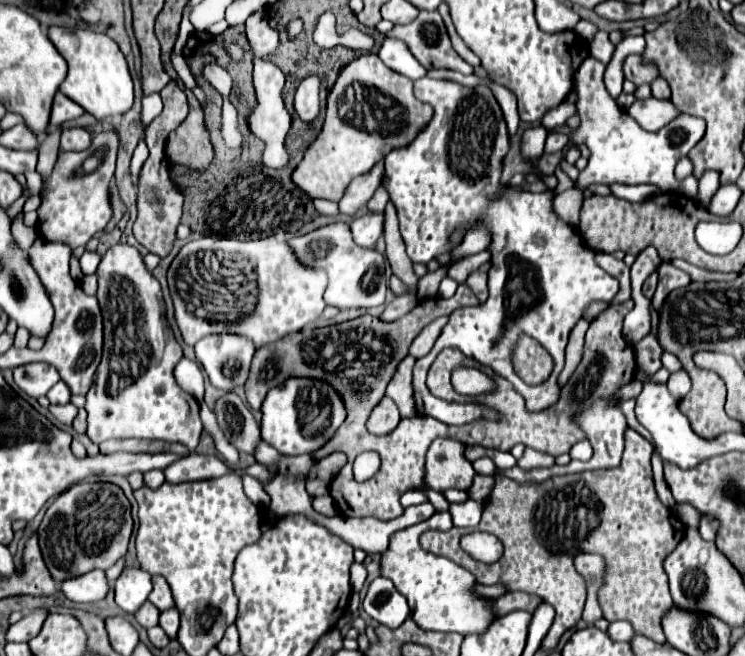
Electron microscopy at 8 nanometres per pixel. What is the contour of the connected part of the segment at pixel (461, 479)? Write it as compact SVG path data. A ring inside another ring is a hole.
M437 438L427 452L425 482L437 492L449 488L469 490L475 478L471 462L465 458L465 444L449 438Z

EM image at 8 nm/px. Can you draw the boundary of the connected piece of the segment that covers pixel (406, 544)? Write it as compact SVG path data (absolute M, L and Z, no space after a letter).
M435 512L429 520L419 522L411 528L405 528L391 536L389 548L381 554L381 576L393 580L395 588L407 598L411 608L411 618L423 630L437 630L437 632L457 632L457 634L471 634L483 632L491 620L491 608L485 598L479 598L471 592L475 584L475 576L455 564L449 558L435 556L419 546L419 538L427 530L447 531L453 528L449 512Z

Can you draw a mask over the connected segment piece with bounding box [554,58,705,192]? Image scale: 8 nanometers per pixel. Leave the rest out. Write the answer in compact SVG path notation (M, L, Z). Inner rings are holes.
M587 58L579 70L575 72L575 92L577 92L577 114L580 126L571 129L567 125L556 128L556 132L565 134L575 144L585 144L591 152L587 168L579 174L577 184L581 188L589 184L653 184L661 188L661 192L675 192L681 184L675 178L675 166L683 156L683 150L691 150L703 137L705 122L699 118L683 116L671 120L667 128L657 132L643 130L627 112L619 108L615 98L605 88L603 74L605 66L595 60Z

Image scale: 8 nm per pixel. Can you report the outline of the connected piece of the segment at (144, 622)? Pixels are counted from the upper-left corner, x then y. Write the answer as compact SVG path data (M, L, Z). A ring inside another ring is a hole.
M145 602L141 608L139 608L139 612L135 614L135 618L137 618L137 622L143 626L143 628L153 628L153 626L157 626L159 624L159 610L155 608L155 606L151 606L151 602Z

